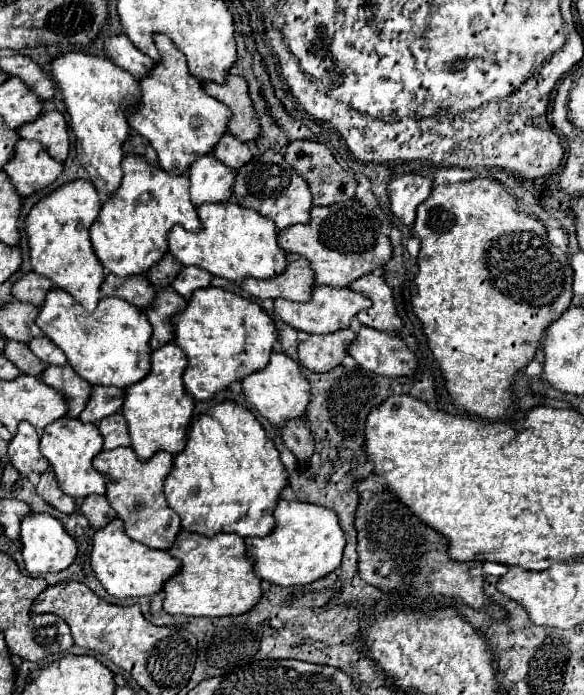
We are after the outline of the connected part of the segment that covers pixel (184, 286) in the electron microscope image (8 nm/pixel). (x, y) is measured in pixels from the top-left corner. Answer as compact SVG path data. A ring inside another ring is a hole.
M183 266L183 270L175 276L173 288L183 296L189 298L191 290L209 286L211 282L211 274L207 274L205 270L199 270L199 266Z

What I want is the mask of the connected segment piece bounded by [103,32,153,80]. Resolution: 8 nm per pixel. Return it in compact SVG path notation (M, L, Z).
M119 32L115 36L107 36L103 48L105 48L105 54L117 66L127 70L137 80L141 80L153 66L153 60L149 56L145 56L141 50L137 50L123 32Z

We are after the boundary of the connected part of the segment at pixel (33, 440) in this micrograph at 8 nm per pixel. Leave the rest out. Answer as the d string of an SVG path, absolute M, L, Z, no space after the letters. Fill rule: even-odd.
M19 422L17 434L9 442L11 464L27 476L29 472L45 472L49 462L39 452L39 432L29 422Z

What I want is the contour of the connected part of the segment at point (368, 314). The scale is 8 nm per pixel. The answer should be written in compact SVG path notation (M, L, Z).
M371 272L363 278L357 278L355 282L351 282L349 288L363 294L365 298L369 298L373 302L371 308L361 310L357 314L357 320L363 326L371 326L371 328L377 328L383 332L397 332L403 326L401 318L395 312L393 294L391 294L391 290L385 284L381 274Z

